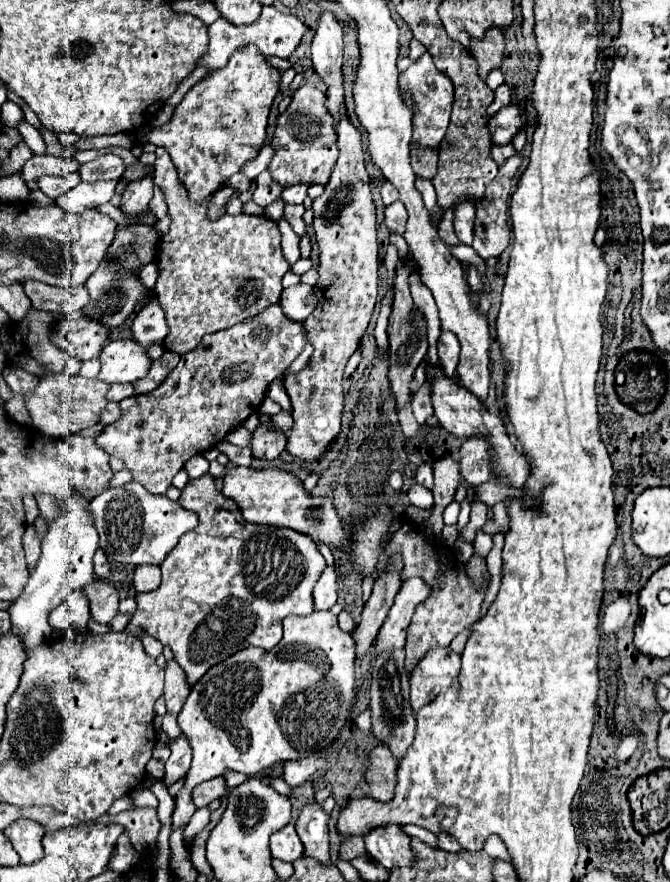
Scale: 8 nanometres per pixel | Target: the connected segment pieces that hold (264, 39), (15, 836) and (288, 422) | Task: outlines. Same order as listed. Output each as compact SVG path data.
M263 6L261 16L249 26L235 26L229 20L219 18L209 26L209 48L197 60L195 66L197 68L207 68L209 72L221 70L221 68L225 68L225 64L229 62L233 52L237 52L245 46L257 46L259 52L265 54L265 56L275 54L279 58L287 58L297 48L297 44L299 44L299 40L303 38L305 32L307 32L307 26L295 14L281 14L279 10L275 10L275 6Z
M21 818L15 824L11 824L5 830L5 836L11 840L13 848L17 850L17 854L21 856L21 864L31 864L41 860L43 856L43 846L41 846L41 838L43 838L45 830L39 822Z
M279 412L279 414L275 414L275 416L273 416L273 426L279 428L279 430L283 430L283 432L287 432L287 430L293 426L293 418L291 418L291 414L287 414L287 412Z

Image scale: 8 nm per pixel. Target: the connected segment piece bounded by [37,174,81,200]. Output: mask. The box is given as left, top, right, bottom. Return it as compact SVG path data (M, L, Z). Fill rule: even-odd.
M69 174L69 176L41 176L37 180L37 184L39 184L39 190L43 194L47 194L53 200L57 200L57 196L61 196L61 192L67 192L79 180L81 180L79 174Z

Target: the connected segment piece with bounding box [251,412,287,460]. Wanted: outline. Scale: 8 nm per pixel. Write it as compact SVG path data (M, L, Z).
M259 412L259 426L251 438L251 450L255 458L271 460L283 452L287 444L287 436L283 432L273 432L273 428L265 428L265 420L269 420L269 414Z

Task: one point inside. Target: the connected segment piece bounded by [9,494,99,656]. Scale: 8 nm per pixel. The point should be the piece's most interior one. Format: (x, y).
(66, 563)

